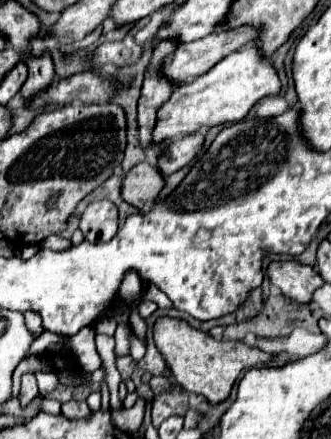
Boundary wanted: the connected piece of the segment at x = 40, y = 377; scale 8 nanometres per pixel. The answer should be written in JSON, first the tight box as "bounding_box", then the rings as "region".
{"bounding_box":[34,372,58,393],"region":[[[36,372],[34,375],[37,379],[39,391],[42,393],[52,391],[58,384],[58,378],[54,373]]]}

